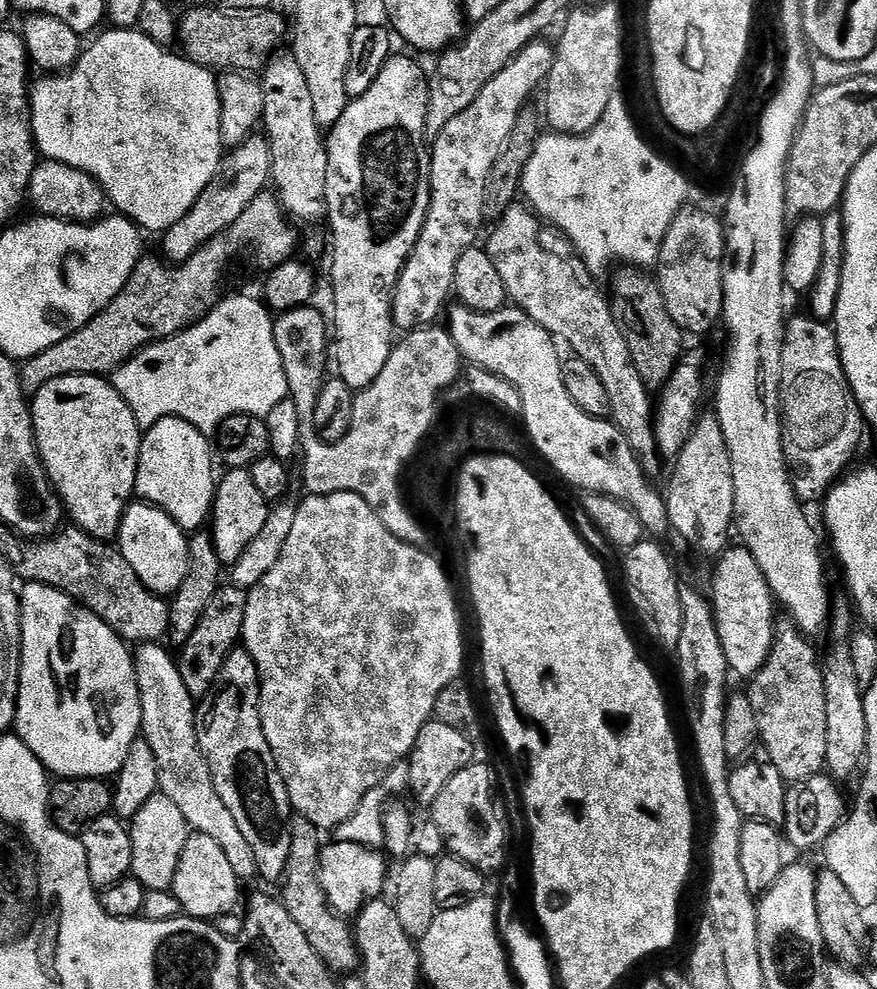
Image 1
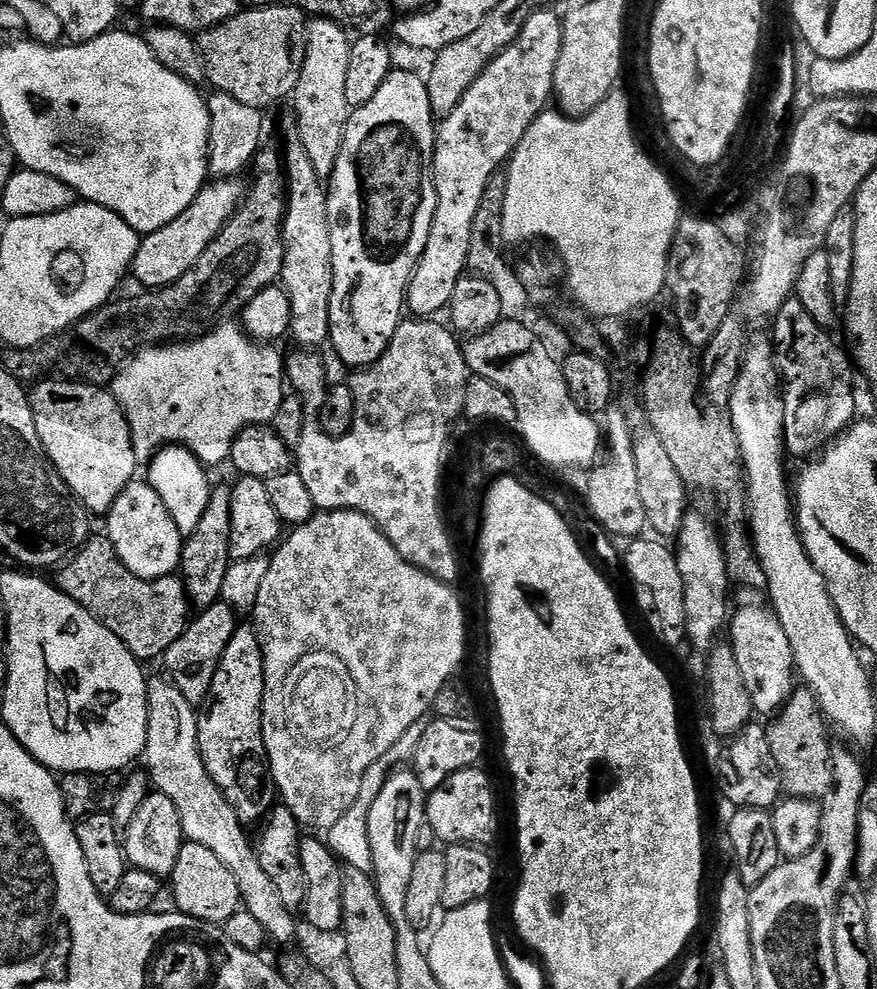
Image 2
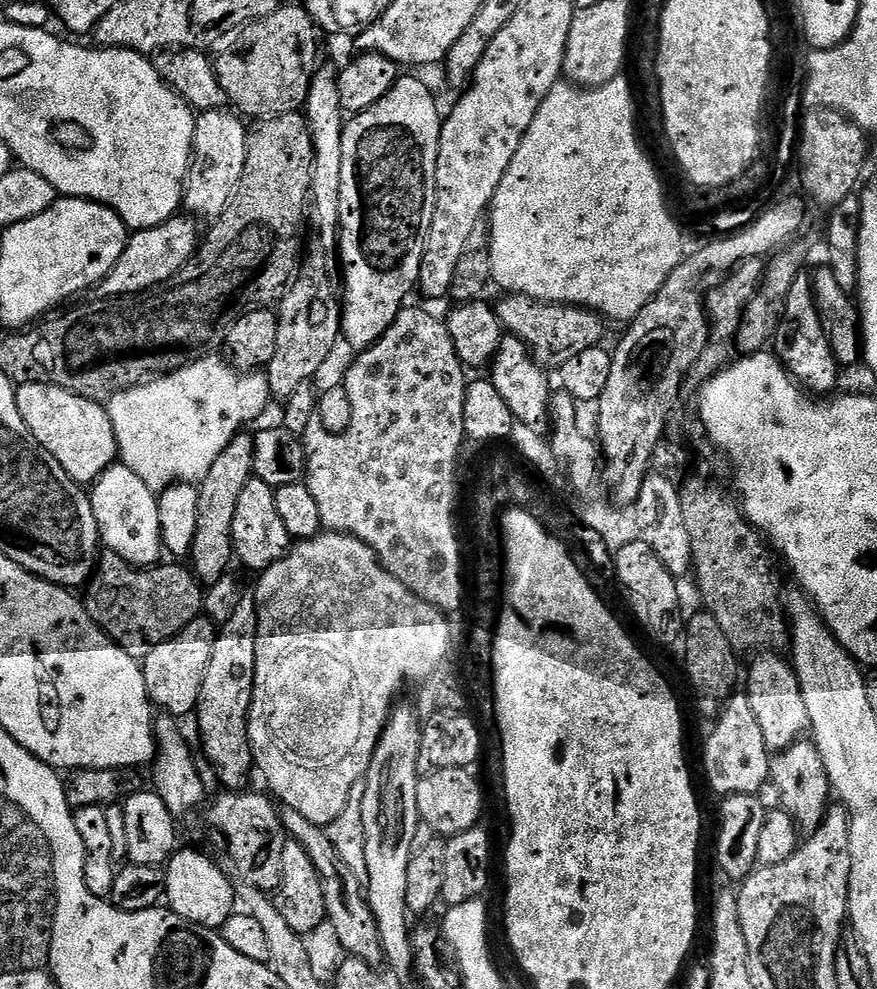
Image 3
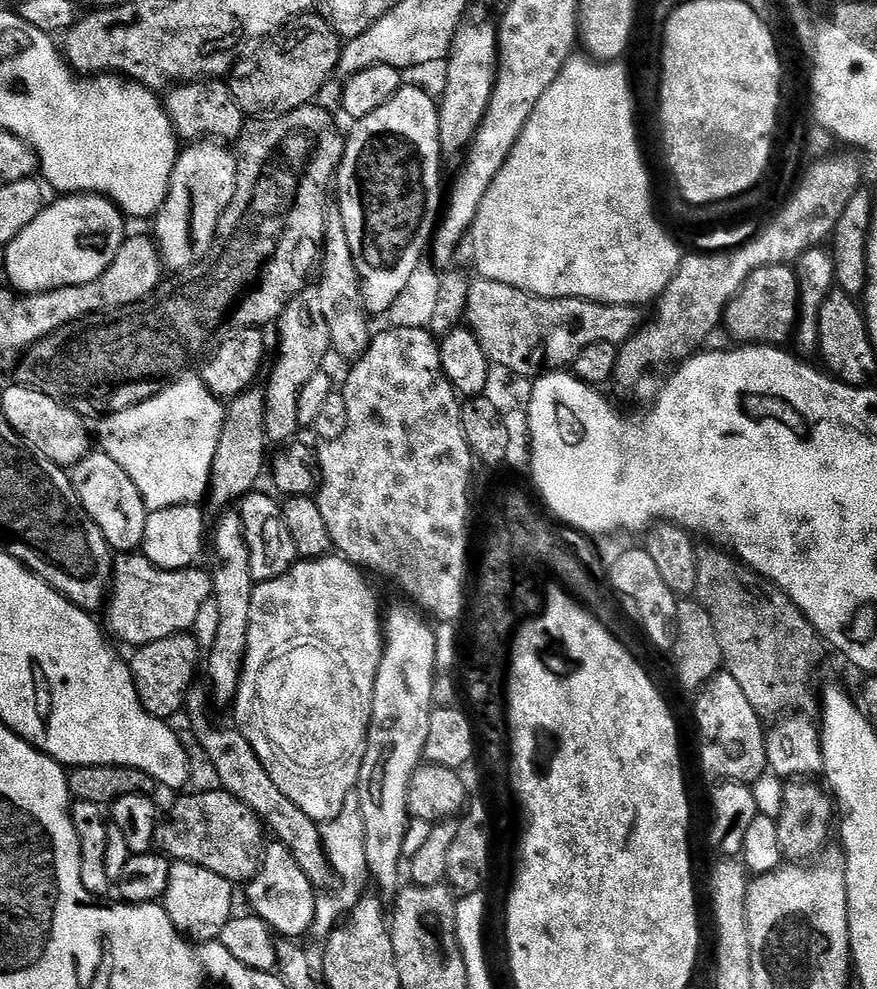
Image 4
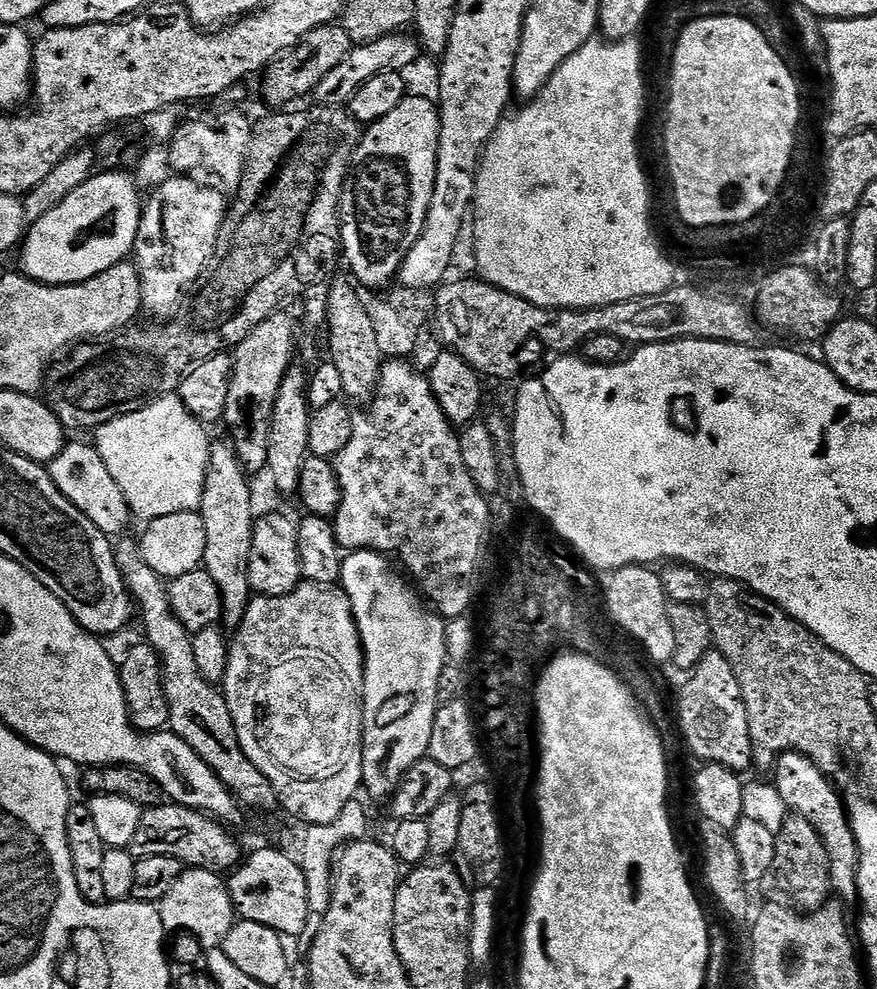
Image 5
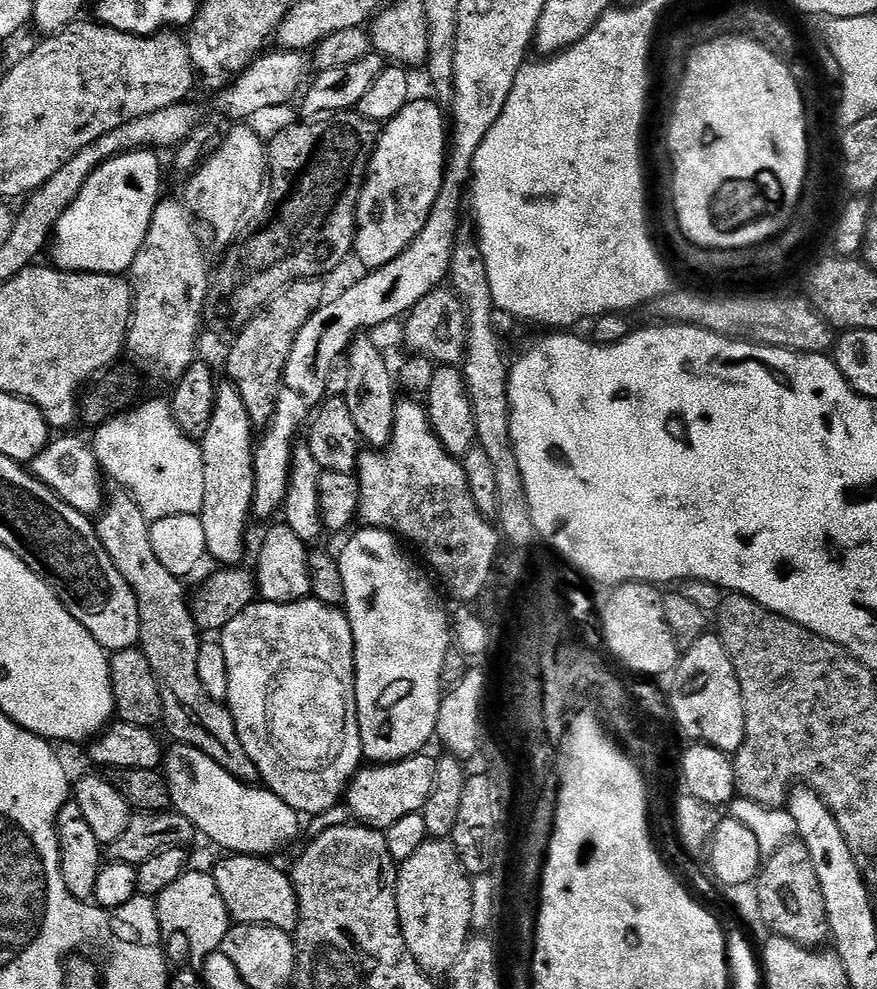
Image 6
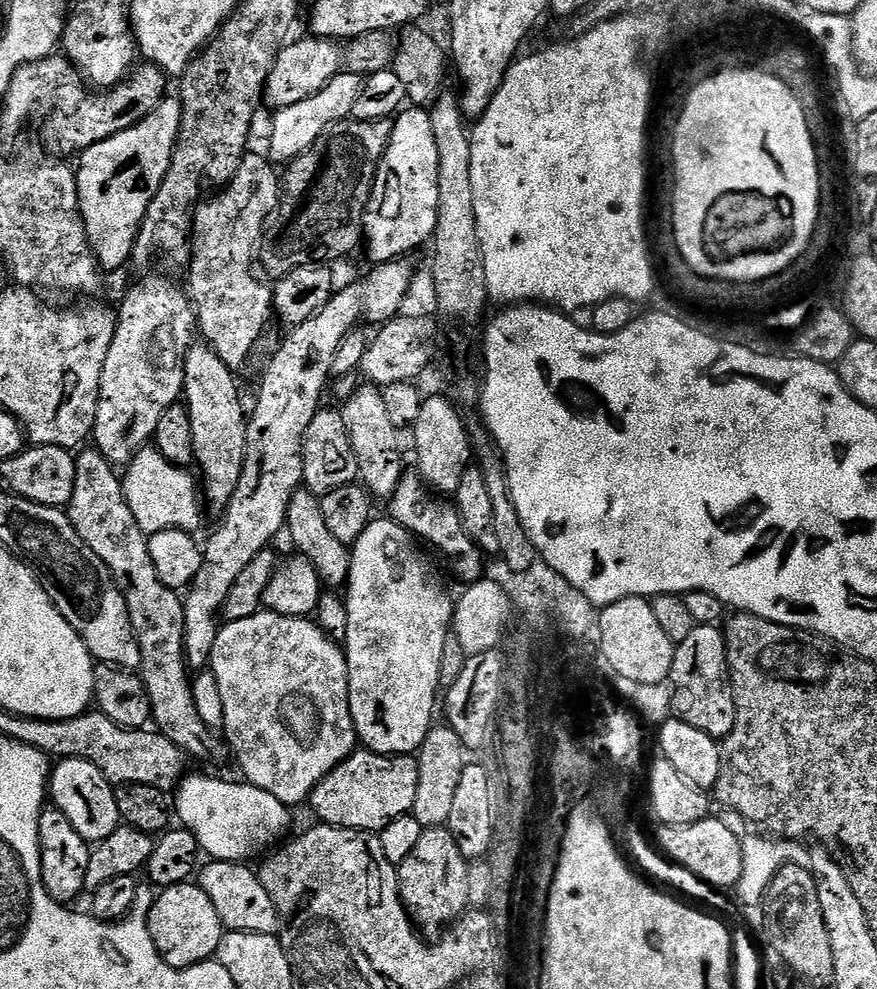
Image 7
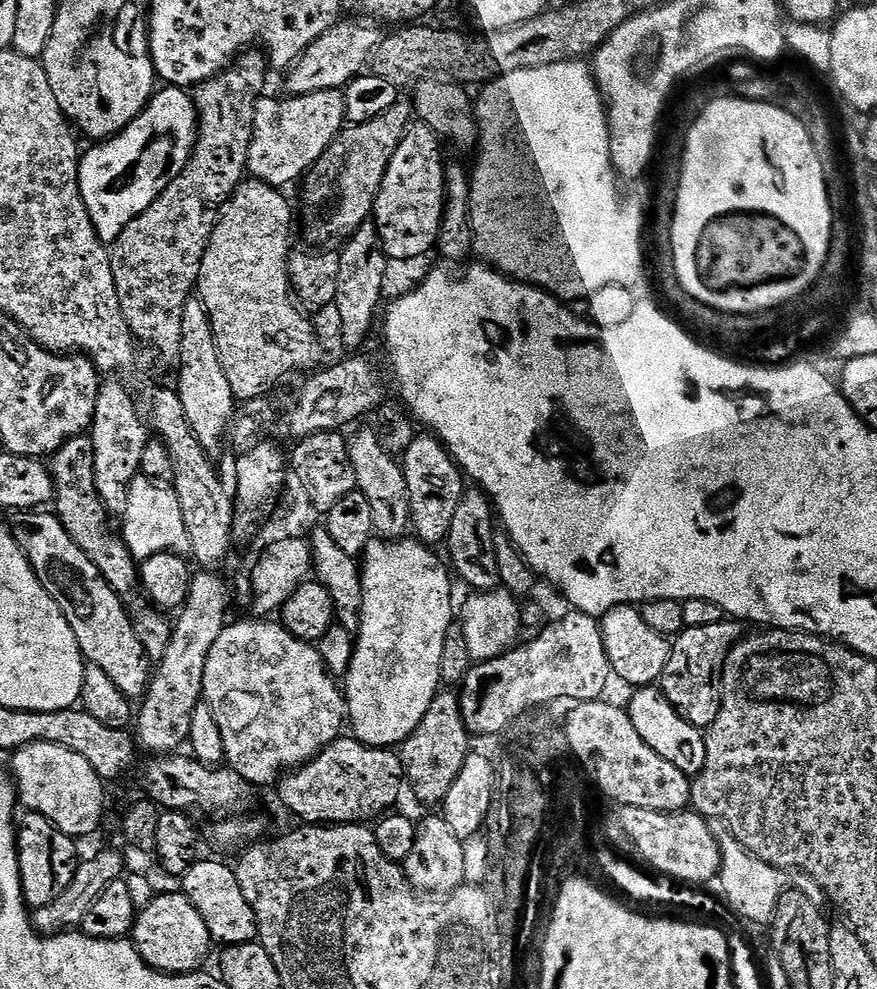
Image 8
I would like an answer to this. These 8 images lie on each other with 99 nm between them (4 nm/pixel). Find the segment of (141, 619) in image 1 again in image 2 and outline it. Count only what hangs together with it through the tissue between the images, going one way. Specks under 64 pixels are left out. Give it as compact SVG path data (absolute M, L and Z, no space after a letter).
M93 535L88 543L59 569L59 572L58 587L67 596L74 598L74 602L78 602L78 606L82 606L82 610L86 610L91 616L98 618L98 622L102 622L102 626L106 626L106 630L110 630L110 634L114 634L114 638L121 640L126 646L126 650L130 650L130 654L134 654L136 659L141 662L159 661L190 623L188 591L184 588L184 582L179 575L163 576L157 580L143 580L130 574L130 570L126 570L126 566L118 558L107 535Z

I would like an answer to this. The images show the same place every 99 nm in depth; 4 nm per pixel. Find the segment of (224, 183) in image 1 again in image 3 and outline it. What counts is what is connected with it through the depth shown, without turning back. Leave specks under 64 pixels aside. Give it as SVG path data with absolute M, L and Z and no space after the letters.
M177 214L153 228L141 228L128 237L128 244L122 250L122 258L110 270L106 279L100 281L98 292L101 297L129 296L145 292L165 284L182 266L186 266L198 251L202 232L196 229L197 221L188 214Z

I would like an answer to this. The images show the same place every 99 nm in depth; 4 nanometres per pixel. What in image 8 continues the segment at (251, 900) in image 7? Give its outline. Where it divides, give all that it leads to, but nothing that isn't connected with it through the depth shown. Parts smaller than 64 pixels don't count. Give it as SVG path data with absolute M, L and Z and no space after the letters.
M202 858L190 866L190 870L182 877L182 884L184 895L190 898L193 906L202 914L217 945L250 944L257 939L256 915L231 867L227 868L220 860Z

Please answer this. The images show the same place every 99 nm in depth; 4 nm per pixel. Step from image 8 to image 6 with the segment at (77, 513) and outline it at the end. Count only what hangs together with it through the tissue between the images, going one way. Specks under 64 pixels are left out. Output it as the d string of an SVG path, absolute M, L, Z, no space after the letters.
M116 490L113 496L111 493L107 497L94 527L101 548L136 595L140 615L138 647L156 675L162 702L162 724L168 727L169 734L173 736L171 739L206 754L206 758L218 762L218 766L231 776L251 781L256 776L256 767L242 750L232 711L211 700L202 690L202 682L198 682L198 650L202 640L192 617L190 596L180 585L183 584L181 577L171 576L166 566L158 562L150 546L149 520L127 492Z

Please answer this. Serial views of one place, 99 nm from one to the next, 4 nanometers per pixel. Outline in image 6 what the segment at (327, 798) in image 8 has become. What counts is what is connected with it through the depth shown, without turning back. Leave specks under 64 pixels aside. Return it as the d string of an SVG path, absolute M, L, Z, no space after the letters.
M428 754L408 756L405 760L395 760L380 767L364 766L348 784L346 808L351 815L353 812L360 819L357 821L361 825L387 830L407 815L423 813L435 781L436 760L428 757Z

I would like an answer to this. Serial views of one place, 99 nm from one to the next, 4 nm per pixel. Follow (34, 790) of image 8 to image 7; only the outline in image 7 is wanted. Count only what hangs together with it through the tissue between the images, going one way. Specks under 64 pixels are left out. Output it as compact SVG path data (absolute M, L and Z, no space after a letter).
M64 758L57 764L60 765L57 768L55 765L50 772L51 803L58 810L62 810L62 814L66 814L66 818L70 818L70 826L74 826L74 830L78 830L78 834L82 834L84 840L99 842L110 838L110 834L114 834L114 830L121 827L122 824L114 785L104 777L102 770L98 770L98 766L94 766L85 760Z

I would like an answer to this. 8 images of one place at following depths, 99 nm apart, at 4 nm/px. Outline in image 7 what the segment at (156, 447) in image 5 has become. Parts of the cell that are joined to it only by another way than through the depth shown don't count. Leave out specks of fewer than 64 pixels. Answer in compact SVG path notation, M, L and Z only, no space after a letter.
M145 446L128 463L125 472L128 473L123 473L122 483L126 502L130 510L134 510L134 518L145 534L171 528L181 528L183 532L190 533L197 531L202 500L198 495L197 481L196 484L192 481L191 471L172 464L155 446Z

